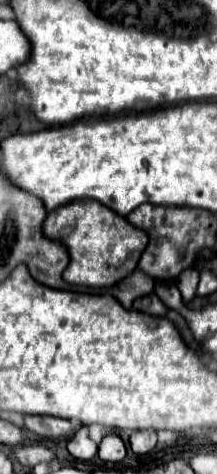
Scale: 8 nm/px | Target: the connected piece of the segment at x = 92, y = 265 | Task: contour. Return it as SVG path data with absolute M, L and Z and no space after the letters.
M77 200L49 212L43 222L43 234L49 240L61 242L69 252L71 260L63 272L63 280L87 288L109 288L131 276L147 246L147 234L143 230L131 226L123 216L117 216L103 204L93 204L93 200Z

